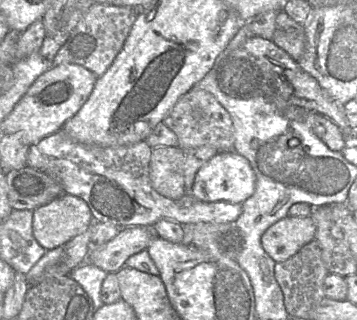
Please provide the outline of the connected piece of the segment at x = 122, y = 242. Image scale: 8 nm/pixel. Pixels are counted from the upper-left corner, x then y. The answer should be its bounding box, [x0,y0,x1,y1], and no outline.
[87,226,154,273]

